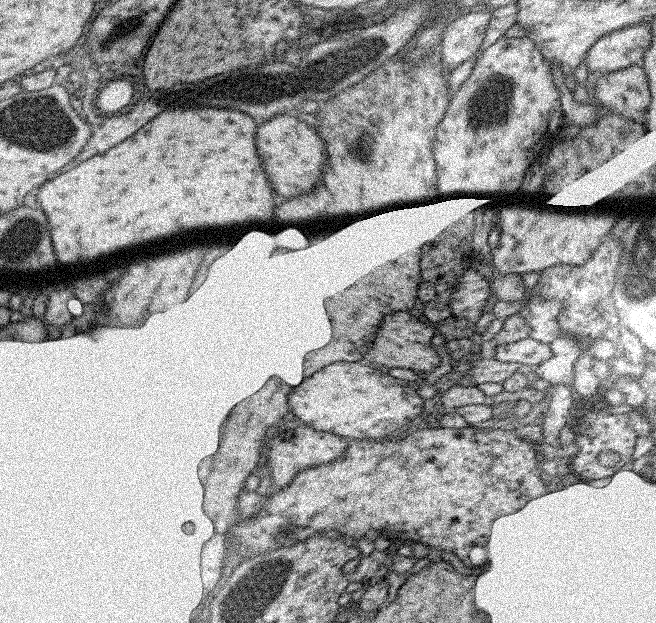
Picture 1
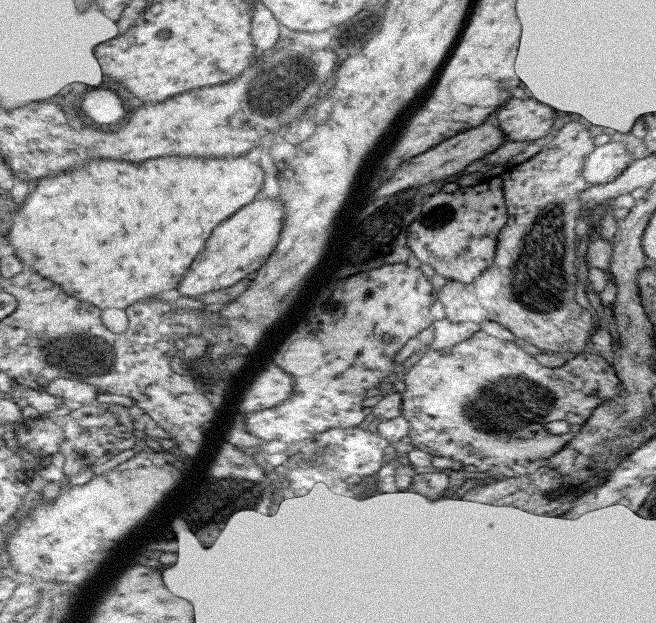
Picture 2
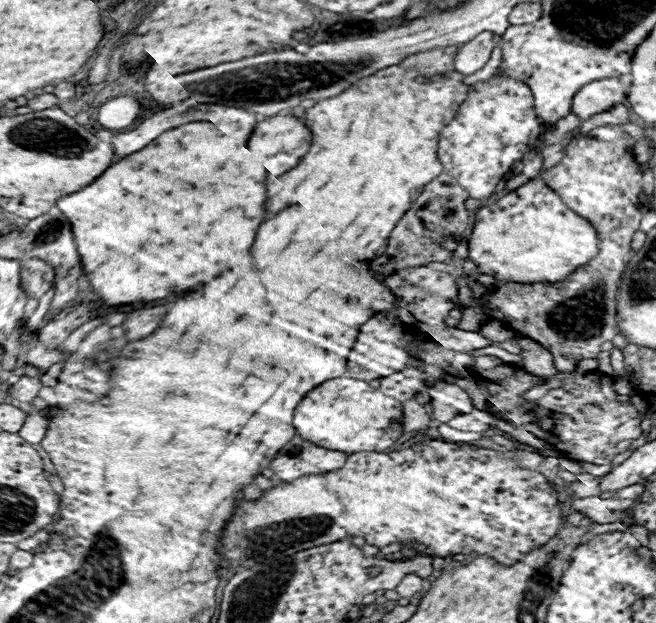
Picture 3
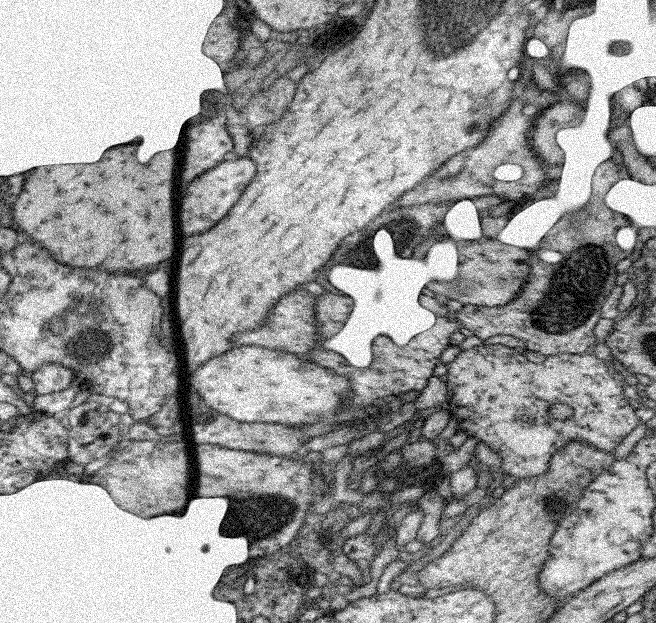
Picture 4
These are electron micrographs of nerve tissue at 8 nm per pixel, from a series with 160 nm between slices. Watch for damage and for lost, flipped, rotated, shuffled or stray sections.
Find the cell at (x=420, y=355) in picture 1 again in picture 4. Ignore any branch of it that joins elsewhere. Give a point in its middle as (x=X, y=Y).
(x=289, y=330)

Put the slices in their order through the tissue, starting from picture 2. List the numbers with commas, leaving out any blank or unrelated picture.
2, 4, 3, 1

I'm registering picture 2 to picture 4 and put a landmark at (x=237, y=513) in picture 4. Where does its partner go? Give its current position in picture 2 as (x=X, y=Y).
(x=223, y=496)

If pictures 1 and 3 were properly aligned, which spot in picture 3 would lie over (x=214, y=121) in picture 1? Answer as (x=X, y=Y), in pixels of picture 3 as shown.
(x=217, y=112)

